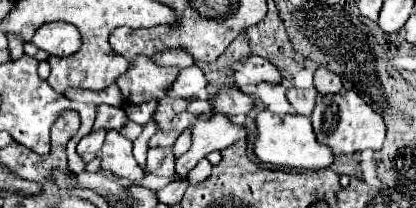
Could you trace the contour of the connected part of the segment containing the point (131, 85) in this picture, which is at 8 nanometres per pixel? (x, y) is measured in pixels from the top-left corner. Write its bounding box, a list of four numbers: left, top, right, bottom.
[116,56,180,104]

